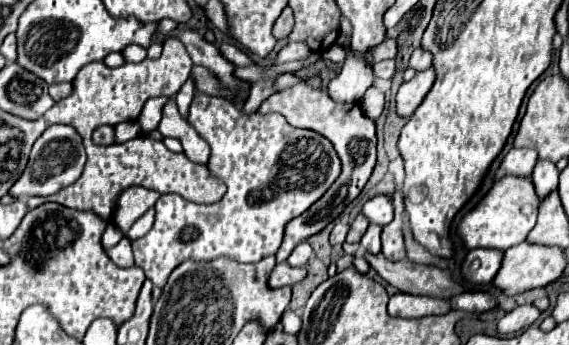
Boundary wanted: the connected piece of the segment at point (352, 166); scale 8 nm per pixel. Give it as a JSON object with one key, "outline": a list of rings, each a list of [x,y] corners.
{"outline":[[[294,85],[294,89],[286,89],[286,93],[274,93],[258,107],[258,113],[272,113],[272,111],[282,113],[288,119],[288,123],[294,127],[304,127],[322,133],[326,139],[332,141],[342,161],[342,173],[338,181],[314,203],[314,207],[310,207],[300,217],[288,221],[284,229],[284,241],[276,253],[276,261],[282,263],[288,259],[296,243],[322,231],[332,219],[336,219],[344,211],[344,207],[350,201],[354,201],[360,195],[376,163],[376,125],[372,119],[364,115],[358,103],[336,103],[334,99],[330,99],[326,89],[318,91],[318,89],[310,89],[310,85]]]}

